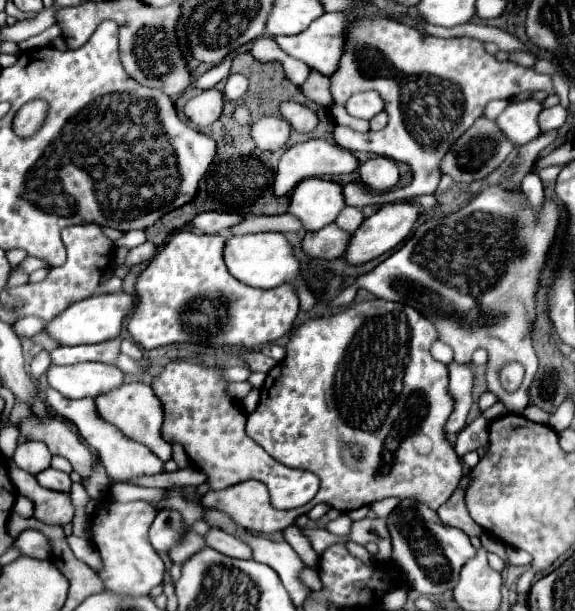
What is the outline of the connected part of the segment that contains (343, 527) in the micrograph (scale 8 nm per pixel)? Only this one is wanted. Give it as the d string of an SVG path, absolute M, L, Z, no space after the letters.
M342 513L338 519L330 521L330 523L326 525L326 529L328 529L330 533L336 533L336 535L346 535L346 533L350 531L350 525L352 525L352 519L350 519L346 513Z

